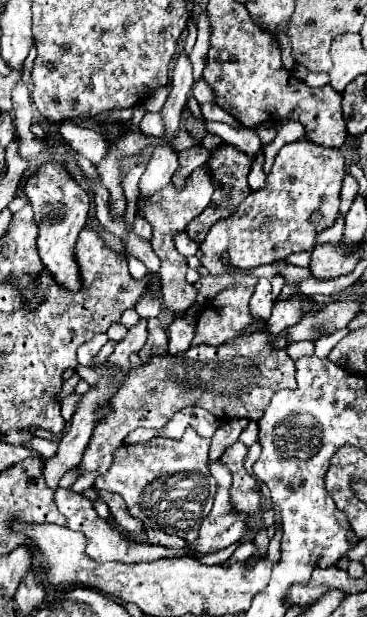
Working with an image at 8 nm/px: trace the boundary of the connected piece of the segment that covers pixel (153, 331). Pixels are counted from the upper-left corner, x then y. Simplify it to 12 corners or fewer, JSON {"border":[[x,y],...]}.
{"border":[[148,319],[148,341],[138,355],[148,361],[168,353],[168,335],[158,319]]}

